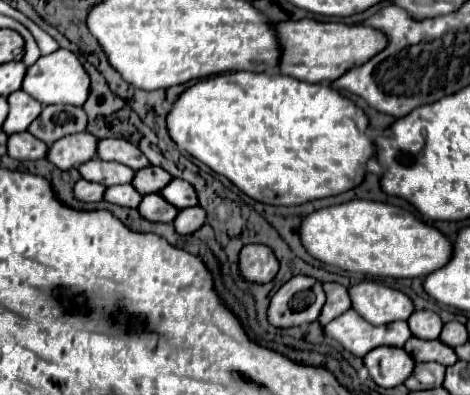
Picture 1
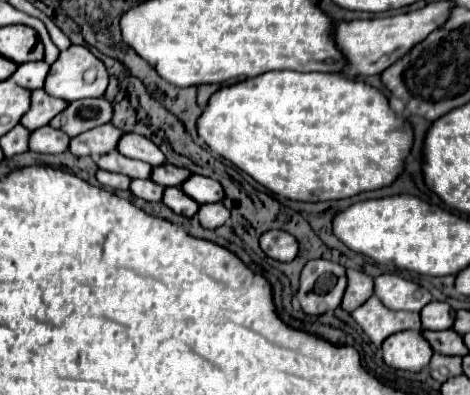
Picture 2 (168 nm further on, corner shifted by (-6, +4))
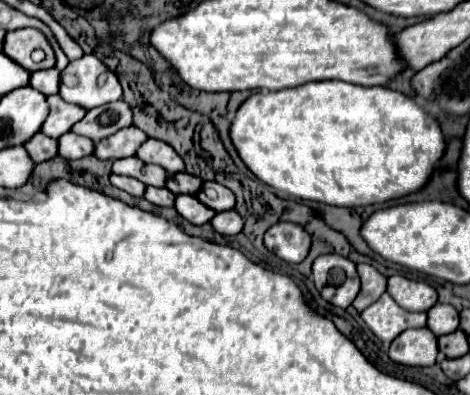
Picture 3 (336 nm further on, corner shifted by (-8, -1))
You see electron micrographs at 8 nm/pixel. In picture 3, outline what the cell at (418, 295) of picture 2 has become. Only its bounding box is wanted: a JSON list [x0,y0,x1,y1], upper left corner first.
[388,275,438,311]

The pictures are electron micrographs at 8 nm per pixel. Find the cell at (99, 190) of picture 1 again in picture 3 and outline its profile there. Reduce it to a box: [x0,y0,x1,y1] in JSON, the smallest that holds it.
[110,175,146,197]

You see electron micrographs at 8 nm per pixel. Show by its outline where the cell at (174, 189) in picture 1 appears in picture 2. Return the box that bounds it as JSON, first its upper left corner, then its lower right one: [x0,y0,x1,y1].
[180,174,224,204]

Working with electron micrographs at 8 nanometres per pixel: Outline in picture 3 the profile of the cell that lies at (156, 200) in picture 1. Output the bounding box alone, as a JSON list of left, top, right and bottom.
[176,195,216,225]

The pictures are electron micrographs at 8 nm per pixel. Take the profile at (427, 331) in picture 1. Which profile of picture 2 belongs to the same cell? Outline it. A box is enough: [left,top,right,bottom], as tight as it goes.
[422,302,454,330]

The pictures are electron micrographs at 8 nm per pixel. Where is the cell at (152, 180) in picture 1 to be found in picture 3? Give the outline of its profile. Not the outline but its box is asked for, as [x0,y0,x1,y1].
[166,173,202,195]

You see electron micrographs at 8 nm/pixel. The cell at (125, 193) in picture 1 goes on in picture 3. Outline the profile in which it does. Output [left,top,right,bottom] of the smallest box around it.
[144,187,176,207]

